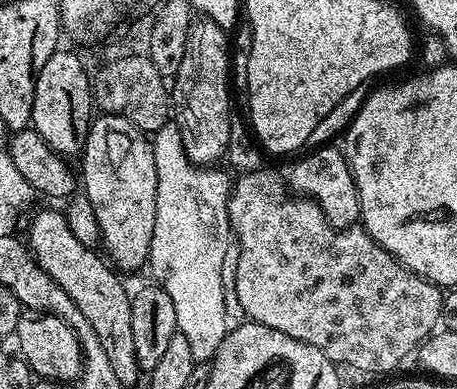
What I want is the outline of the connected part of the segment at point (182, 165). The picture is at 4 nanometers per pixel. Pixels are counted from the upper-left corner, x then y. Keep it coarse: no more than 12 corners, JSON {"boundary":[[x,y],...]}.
{"boundary":[[151,136],[148,269],[197,364],[230,329],[232,177]]}

